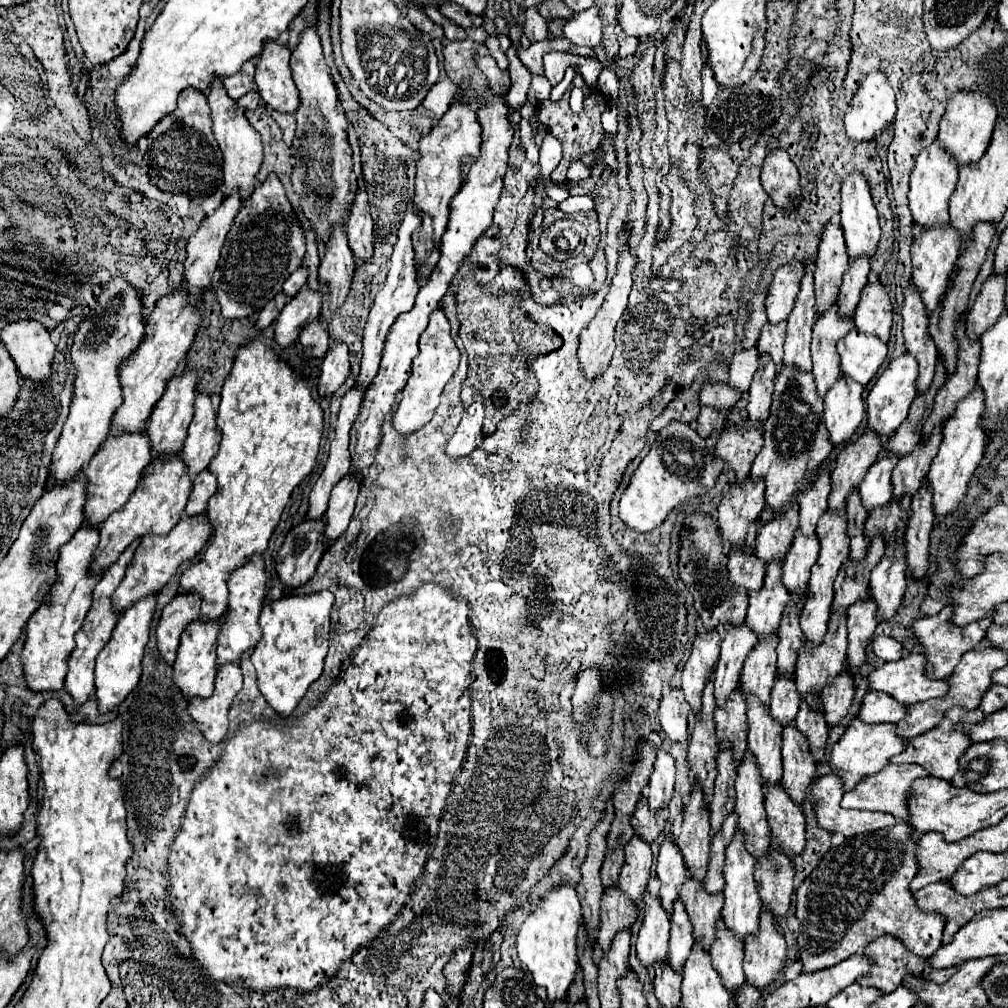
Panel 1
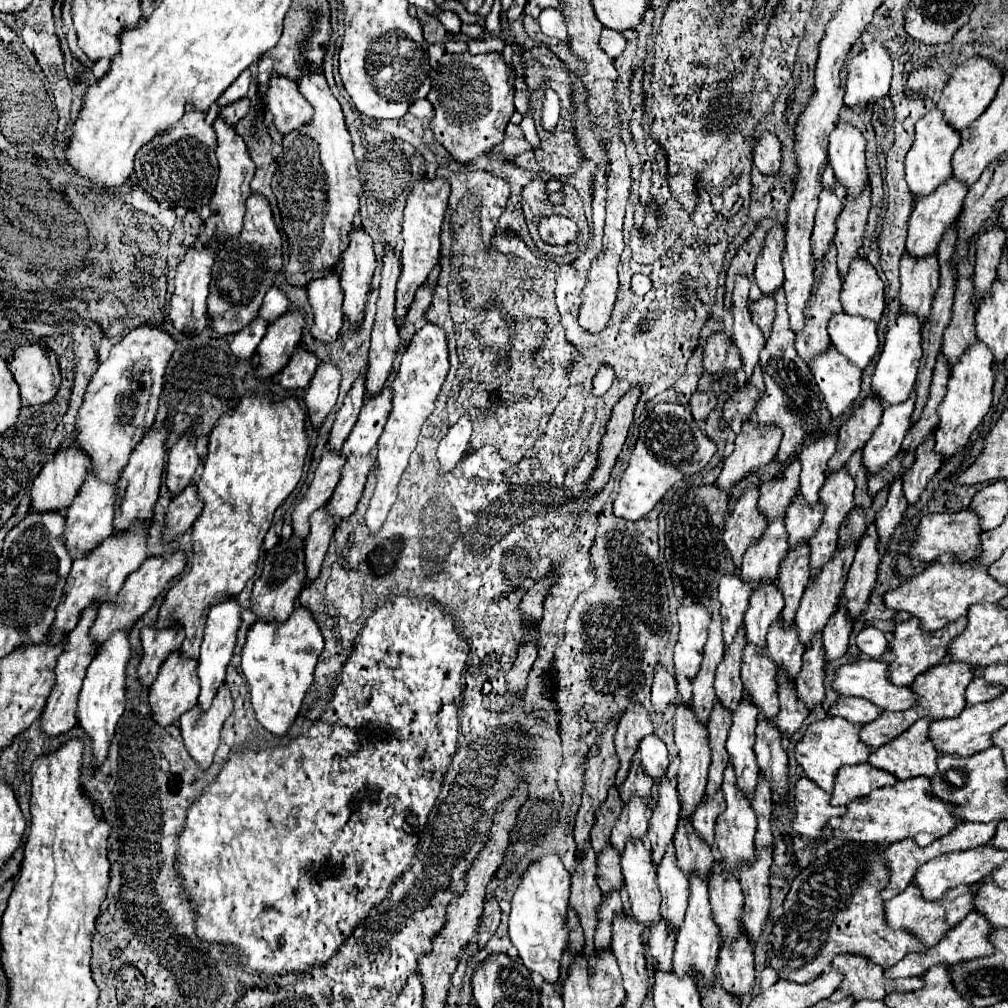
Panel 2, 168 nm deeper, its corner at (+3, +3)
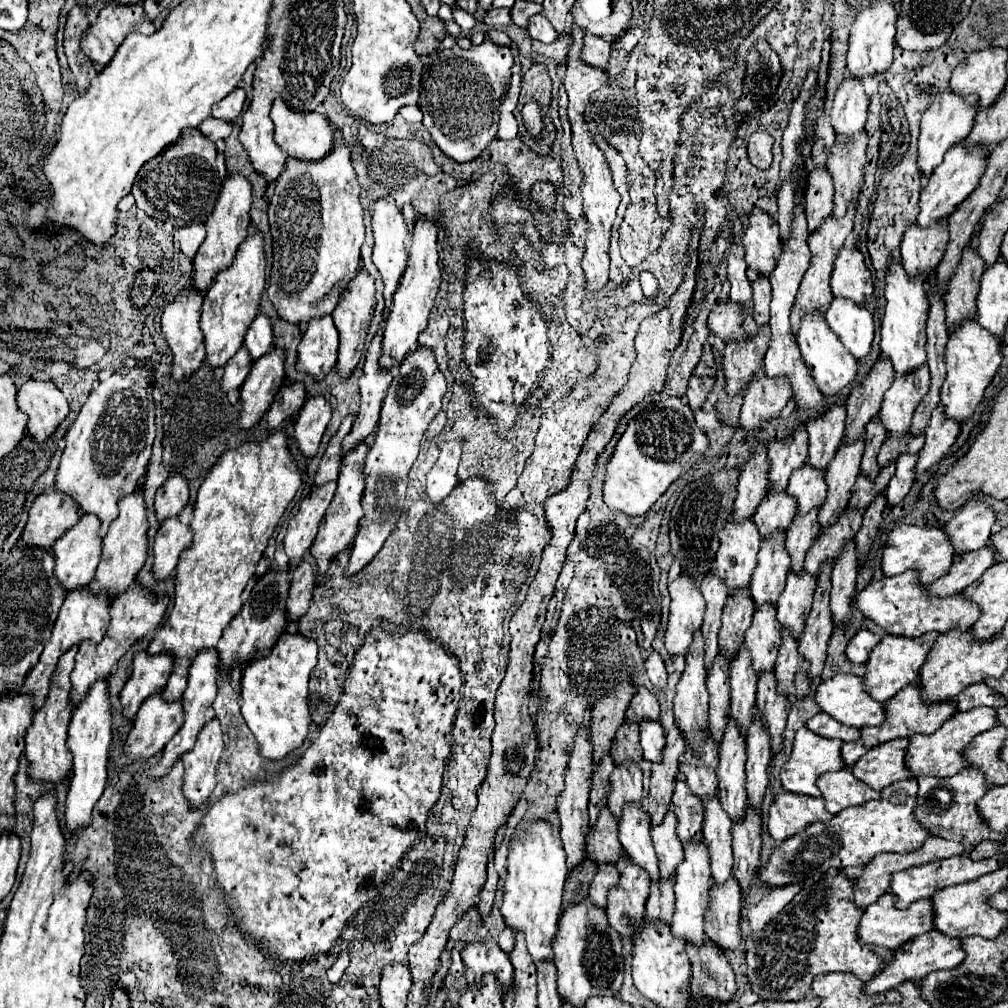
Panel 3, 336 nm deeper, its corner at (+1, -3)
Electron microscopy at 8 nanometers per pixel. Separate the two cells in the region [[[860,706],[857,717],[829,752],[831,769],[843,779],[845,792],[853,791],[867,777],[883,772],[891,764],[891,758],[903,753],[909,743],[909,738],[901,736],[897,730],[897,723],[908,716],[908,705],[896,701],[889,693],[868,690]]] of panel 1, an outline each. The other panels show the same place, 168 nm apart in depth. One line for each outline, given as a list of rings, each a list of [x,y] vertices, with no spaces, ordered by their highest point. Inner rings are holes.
[[[868,690],[860,703],[857,719],[866,723],[895,723],[908,716],[908,705],[896,701],[889,693]]]
[[[855,718],[848,725],[841,739],[833,744],[829,752],[831,769],[843,779],[845,792],[853,791],[867,777],[883,772],[891,764],[891,758],[903,753],[909,743],[909,738],[899,734],[895,723],[871,724]]]

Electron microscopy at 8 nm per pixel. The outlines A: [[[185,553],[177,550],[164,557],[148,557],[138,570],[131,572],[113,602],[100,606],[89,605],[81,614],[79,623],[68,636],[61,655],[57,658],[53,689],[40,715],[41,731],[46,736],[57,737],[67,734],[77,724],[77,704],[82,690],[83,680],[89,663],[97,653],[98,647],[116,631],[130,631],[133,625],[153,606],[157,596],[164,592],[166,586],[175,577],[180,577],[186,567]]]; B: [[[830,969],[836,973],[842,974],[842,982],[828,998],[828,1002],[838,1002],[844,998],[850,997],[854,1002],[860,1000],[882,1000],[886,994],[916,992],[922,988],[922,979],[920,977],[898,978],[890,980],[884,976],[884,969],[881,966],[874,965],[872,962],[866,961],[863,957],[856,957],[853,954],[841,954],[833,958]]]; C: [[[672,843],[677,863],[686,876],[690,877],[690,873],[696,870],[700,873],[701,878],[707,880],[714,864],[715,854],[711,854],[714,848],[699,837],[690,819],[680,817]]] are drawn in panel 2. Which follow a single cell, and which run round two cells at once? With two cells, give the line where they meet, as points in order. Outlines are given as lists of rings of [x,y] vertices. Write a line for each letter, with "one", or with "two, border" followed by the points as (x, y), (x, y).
A: two, border (99, 606), (94, 622), (87, 633), (98, 646)
B: one
C: one

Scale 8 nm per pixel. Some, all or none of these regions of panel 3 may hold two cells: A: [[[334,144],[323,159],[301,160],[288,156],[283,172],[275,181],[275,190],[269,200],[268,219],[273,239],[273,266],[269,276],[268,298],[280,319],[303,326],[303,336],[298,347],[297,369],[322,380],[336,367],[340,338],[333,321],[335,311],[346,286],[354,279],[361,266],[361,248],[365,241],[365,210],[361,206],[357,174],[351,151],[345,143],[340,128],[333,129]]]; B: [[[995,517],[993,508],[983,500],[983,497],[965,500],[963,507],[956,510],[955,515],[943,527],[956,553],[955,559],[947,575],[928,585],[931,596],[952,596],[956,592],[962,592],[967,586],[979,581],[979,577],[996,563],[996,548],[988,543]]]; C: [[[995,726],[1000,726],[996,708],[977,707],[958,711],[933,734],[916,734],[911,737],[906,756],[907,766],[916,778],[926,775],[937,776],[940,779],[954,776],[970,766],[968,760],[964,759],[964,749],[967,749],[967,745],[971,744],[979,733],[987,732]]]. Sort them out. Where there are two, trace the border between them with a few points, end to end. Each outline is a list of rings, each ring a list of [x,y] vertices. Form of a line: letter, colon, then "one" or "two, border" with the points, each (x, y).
A: two, border (331, 315), (325, 314), (312, 318), (303, 326)
B: two, border (987, 542), (977, 549), (956, 554)
C: one

